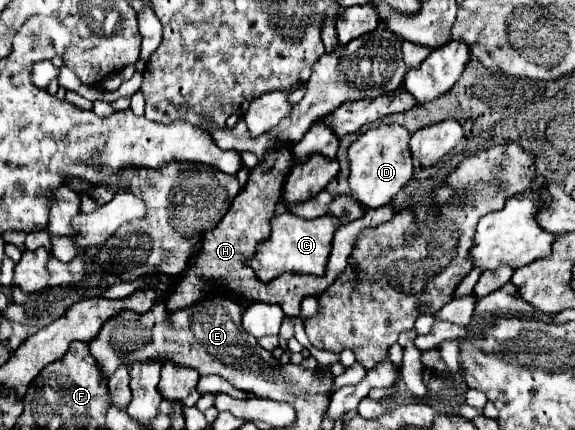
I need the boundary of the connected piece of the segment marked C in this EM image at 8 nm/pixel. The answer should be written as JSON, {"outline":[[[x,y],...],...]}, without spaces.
{"outline":[[[279,212],[271,218],[271,236],[257,246],[257,254],[249,260],[249,266],[255,270],[255,276],[263,282],[277,278],[279,274],[313,274],[321,276],[331,254],[331,240],[341,222],[335,216],[321,216],[313,220],[299,218],[289,212]]]}

